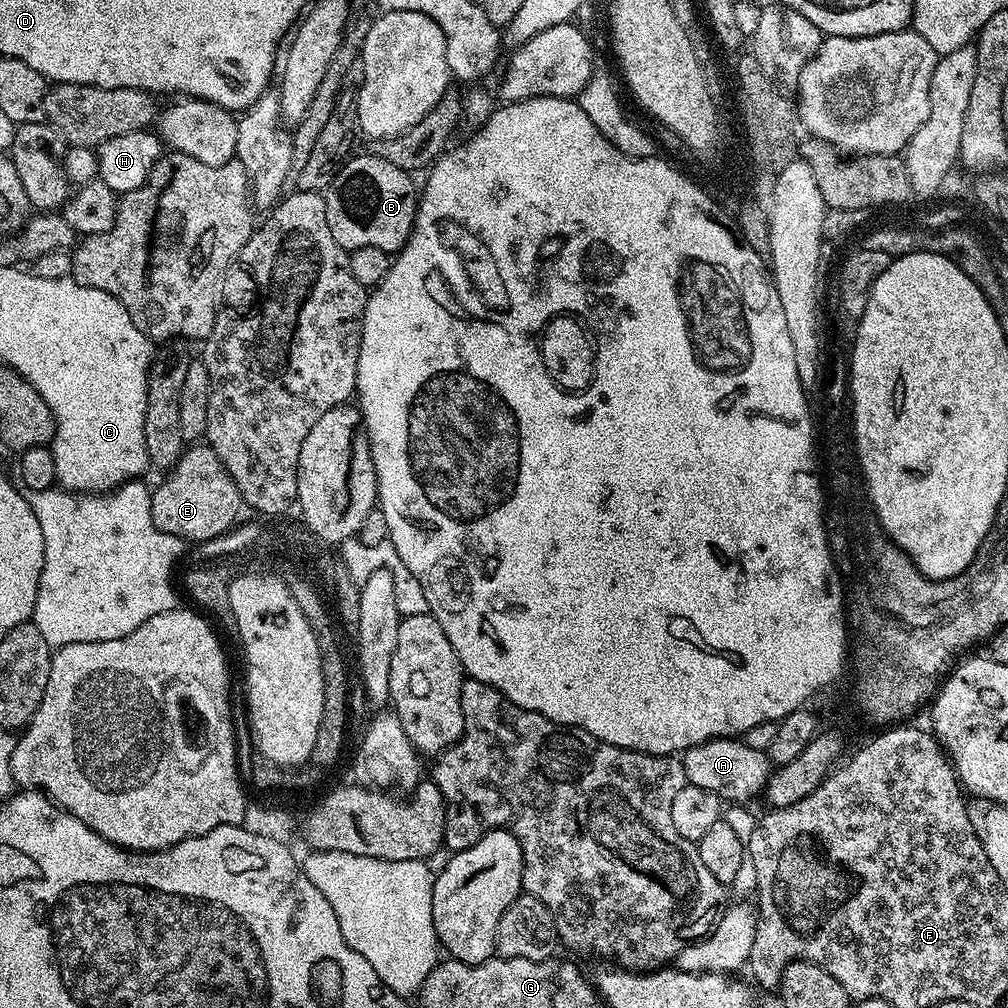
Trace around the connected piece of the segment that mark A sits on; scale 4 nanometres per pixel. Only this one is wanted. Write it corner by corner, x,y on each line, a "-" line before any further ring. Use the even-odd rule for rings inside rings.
740,738
707,740
689,748
683,753
682,759
689,784
702,786
702,790
710,790
710,794
720,797
721,801
732,806
744,806
747,800
759,797
767,788
768,777
774,771
767,752
754,750
754,746
746,746

